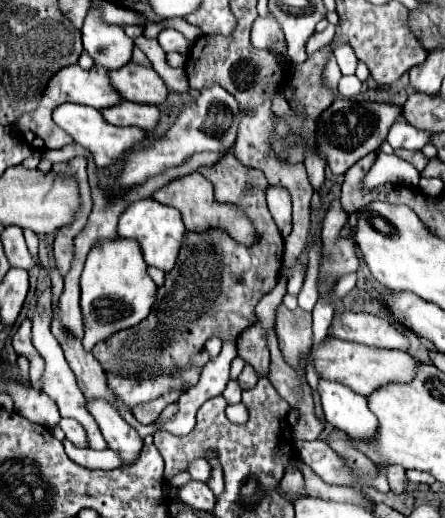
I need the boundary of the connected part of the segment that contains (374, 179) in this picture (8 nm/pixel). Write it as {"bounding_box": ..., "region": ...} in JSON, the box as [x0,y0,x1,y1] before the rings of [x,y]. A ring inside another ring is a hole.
{"bounding_box":[363,150,419,189],"region":[[[378,150],[377,161],[373,163],[373,167],[369,169],[363,181],[367,189],[387,185],[387,183],[401,183],[401,185],[417,187],[419,171],[411,163],[399,159],[397,155],[385,155]]]}

